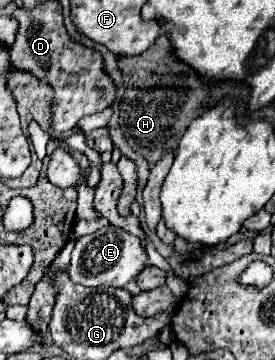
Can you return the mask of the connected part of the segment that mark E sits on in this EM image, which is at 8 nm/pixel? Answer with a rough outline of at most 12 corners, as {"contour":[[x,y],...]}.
{"contour":[[110,224],[76,240],[68,276],[124,286],[146,266],[136,236]]}

